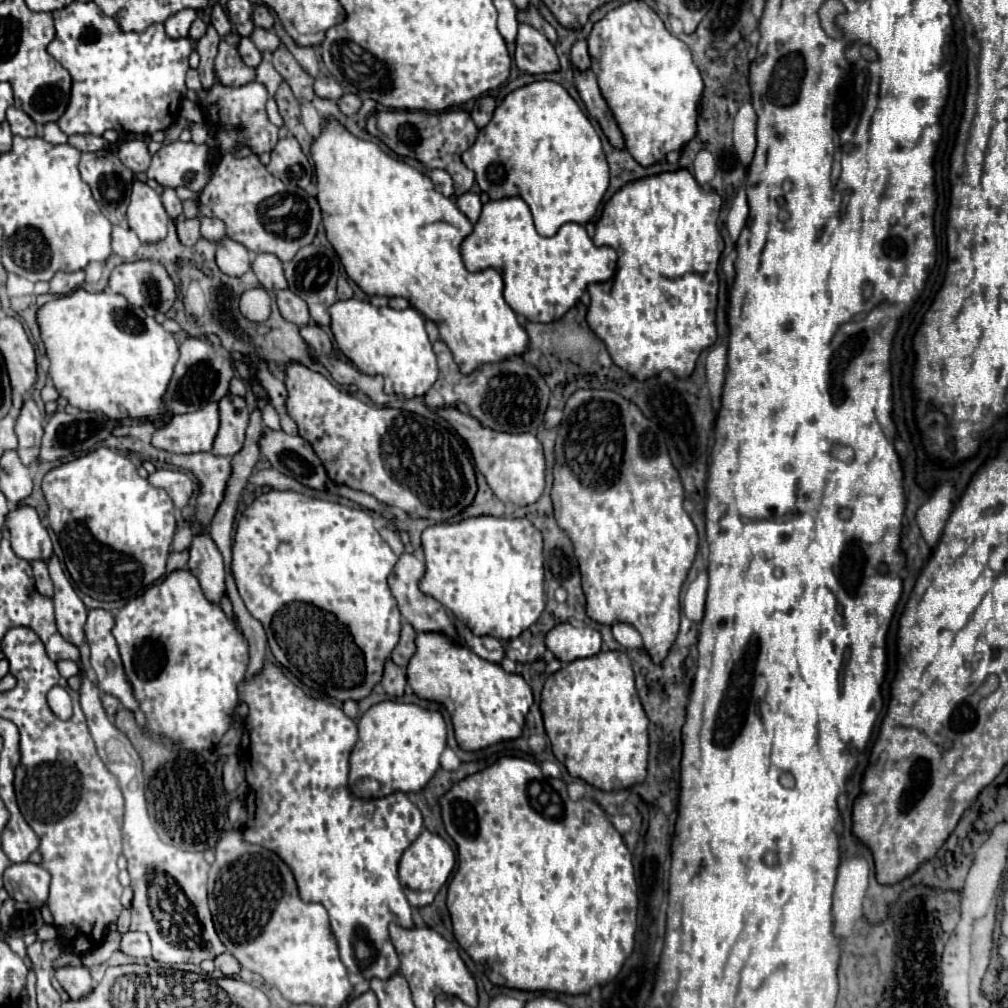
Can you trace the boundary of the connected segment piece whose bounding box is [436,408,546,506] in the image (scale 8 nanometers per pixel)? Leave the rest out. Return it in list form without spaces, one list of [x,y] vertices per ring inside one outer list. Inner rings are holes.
[[[456,408],[436,410],[442,418],[446,418],[456,432],[466,440],[466,444],[472,450],[476,468],[484,474],[488,486],[492,492],[506,504],[512,502],[514,506],[530,506],[540,500],[544,488],[546,488],[546,460],[544,450],[538,438],[530,432],[524,434],[506,434],[506,432],[492,432],[490,428],[482,428],[478,420],[472,420],[472,416],[462,414]]]

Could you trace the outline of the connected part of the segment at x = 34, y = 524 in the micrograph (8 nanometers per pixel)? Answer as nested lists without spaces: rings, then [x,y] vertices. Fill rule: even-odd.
[[[18,506],[16,510],[12,510],[8,514],[6,528],[10,530],[12,550],[18,558],[24,558],[28,562],[50,560],[52,542],[32,506]]]

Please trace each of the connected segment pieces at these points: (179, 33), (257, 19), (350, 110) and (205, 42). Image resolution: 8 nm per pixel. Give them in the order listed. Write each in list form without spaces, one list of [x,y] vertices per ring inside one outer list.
[[[186,8],[186,10],[182,10],[182,12],[174,14],[174,16],[170,16],[170,18],[164,22],[166,34],[168,34],[172,40],[188,38],[188,30],[190,30],[190,26],[192,26],[192,22],[194,22],[196,16],[198,16],[196,10],[190,10],[190,8]]]
[[[260,4],[260,6],[254,8],[252,20],[254,20],[254,24],[256,24],[258,28],[264,28],[264,30],[270,30],[272,24],[274,24],[274,18],[272,18],[270,10],[268,10],[264,4]]]
[[[344,94],[338,102],[338,108],[340,108],[340,112],[342,114],[346,114],[346,116],[354,116],[356,112],[358,112],[358,108],[360,108],[360,98],[358,96],[352,96],[352,94]]]
[[[208,26],[206,36],[196,42],[196,50],[200,54],[198,72],[204,88],[210,88],[214,84],[214,58],[216,58],[218,42],[220,42],[220,36],[216,36],[216,30],[212,26]]]

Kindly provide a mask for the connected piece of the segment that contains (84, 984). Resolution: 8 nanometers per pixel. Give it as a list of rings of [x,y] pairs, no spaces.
[[[60,966],[54,968],[54,978],[70,994],[70,998],[86,996],[92,990],[92,978],[84,966]]]

